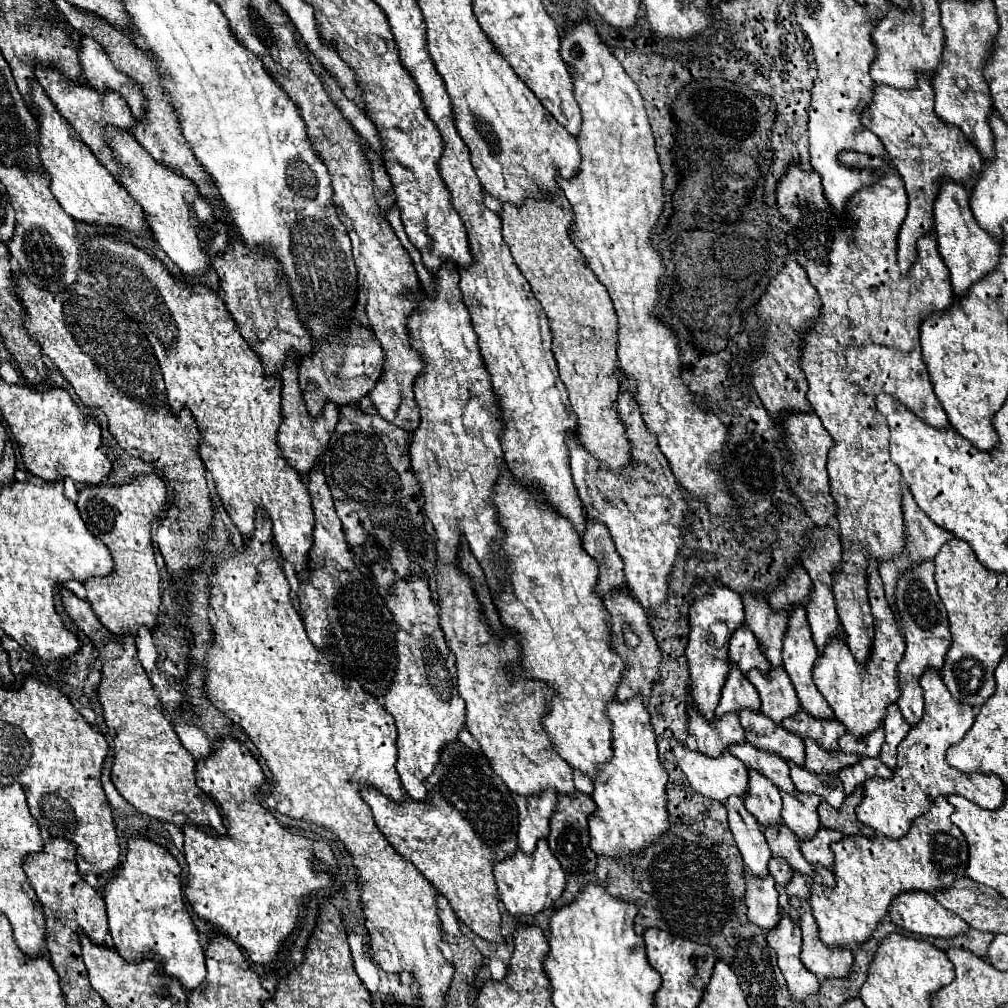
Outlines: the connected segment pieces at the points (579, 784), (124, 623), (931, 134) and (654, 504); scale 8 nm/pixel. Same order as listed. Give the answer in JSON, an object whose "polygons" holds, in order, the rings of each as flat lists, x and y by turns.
{"polygons":[[[573,770,573,780,575,780,575,788,579,792,585,792,585,794,591,796,591,792,593,792,593,780,587,774,583,774,581,770]],[[141,474,123,486,85,486,79,492,77,510,85,520,89,532,109,548,113,558,113,572,99,578,87,578,87,602,95,616,113,634,131,632,133,636,141,626,155,628,159,598,159,570,155,566,151,546,151,520,165,508,165,482,155,474]],[[923,74,917,76,917,88,901,90,885,84,875,84,873,100,865,112,861,112,861,124,877,134,883,142,893,166,901,174,909,198,907,218,899,230,899,266,907,272,915,262,917,238,933,230,933,202,939,190,939,178,951,178,971,188,983,166,981,154,955,126,941,122,933,110,931,80]],[[619,368,615,370,615,376,619,380,615,408,631,446,631,464,613,472,601,466,575,434,567,436,565,442,569,448,573,482,585,514,593,520,601,520,609,528,609,536,625,564,623,574,629,590,647,612,657,612,657,606,665,600,667,576,673,570,673,562,683,544,681,534,687,528,683,518,685,500,679,492,679,484,669,468,669,462,657,446,657,436,653,436,641,420,639,404,631,394,633,382]]]}

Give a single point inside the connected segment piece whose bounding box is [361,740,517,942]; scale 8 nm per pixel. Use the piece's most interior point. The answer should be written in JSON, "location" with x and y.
{"location":[468,821]}

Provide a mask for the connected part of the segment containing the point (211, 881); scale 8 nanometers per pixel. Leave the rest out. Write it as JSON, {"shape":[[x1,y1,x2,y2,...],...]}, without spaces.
{"shape":[[225,736,219,740,219,744,213,748,211,752,211,758,201,758,197,760,195,764,195,778,197,778,197,786,217,804,219,812,223,814,223,822,225,822,225,828,227,828,227,834,225,836,195,836,195,832,185,832,185,826,183,826,183,836,185,836,185,860,187,860,187,866,189,866,189,874,187,874,187,886,185,886,185,896,189,900,189,904,193,906,193,910,207,922,211,922,213,926,219,926,221,932,225,936,229,936,239,948,243,948,247,952,247,956,255,962,255,964,267,964,267,962,273,962,277,958,277,952,279,952,279,946,281,942,287,938,287,934,293,932,295,928,295,922,297,922,297,916,299,916,299,906,301,906,301,898,307,896,309,892,313,890,319,890,323,886,327,886,331,880,333,880,333,874,337,872,337,860,331,852,331,848,325,844,325,842,315,842,315,840,309,840,309,838,303,838,303,836,297,836,297,834,291,834,287,828,283,828,275,816,271,812,267,812,261,804,259,804,259,786,263,786,265,782,265,774,261,772,261,766,257,764,257,760,251,756,249,748,245,744,241,744,239,740,233,740,231,736]]}

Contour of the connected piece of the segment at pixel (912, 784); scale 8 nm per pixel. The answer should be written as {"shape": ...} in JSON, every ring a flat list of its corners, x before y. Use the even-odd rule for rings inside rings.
{"shape":[[937,670,923,672,919,684,925,694,925,712,921,722,911,726,909,734,899,744,897,768,893,770,893,776,887,780,869,778,863,786,863,800,855,808,857,818,863,824,871,826,877,834,887,838,905,836,911,822,923,812,927,812,937,796,961,794,987,810,999,808,1005,796,1005,786,995,774,963,774,953,770,945,760,945,750,953,742,963,738,965,732,969,732,975,718,973,708,969,704,961,704,949,694]]}

